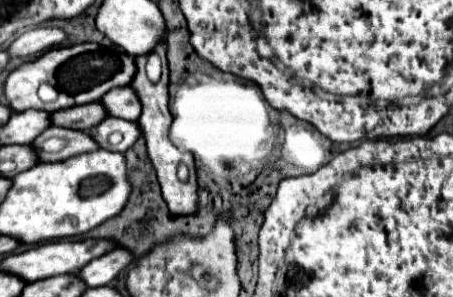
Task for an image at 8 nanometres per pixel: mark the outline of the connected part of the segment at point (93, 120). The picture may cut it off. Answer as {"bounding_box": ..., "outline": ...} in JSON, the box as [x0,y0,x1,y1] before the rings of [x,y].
{"bounding_box":[51,101,109,131],"outline":[[[97,101],[97,103],[87,103],[85,107],[69,107],[65,111],[55,111],[51,113],[51,123],[57,127],[91,131],[107,117],[109,113],[105,111],[103,103]]]}

